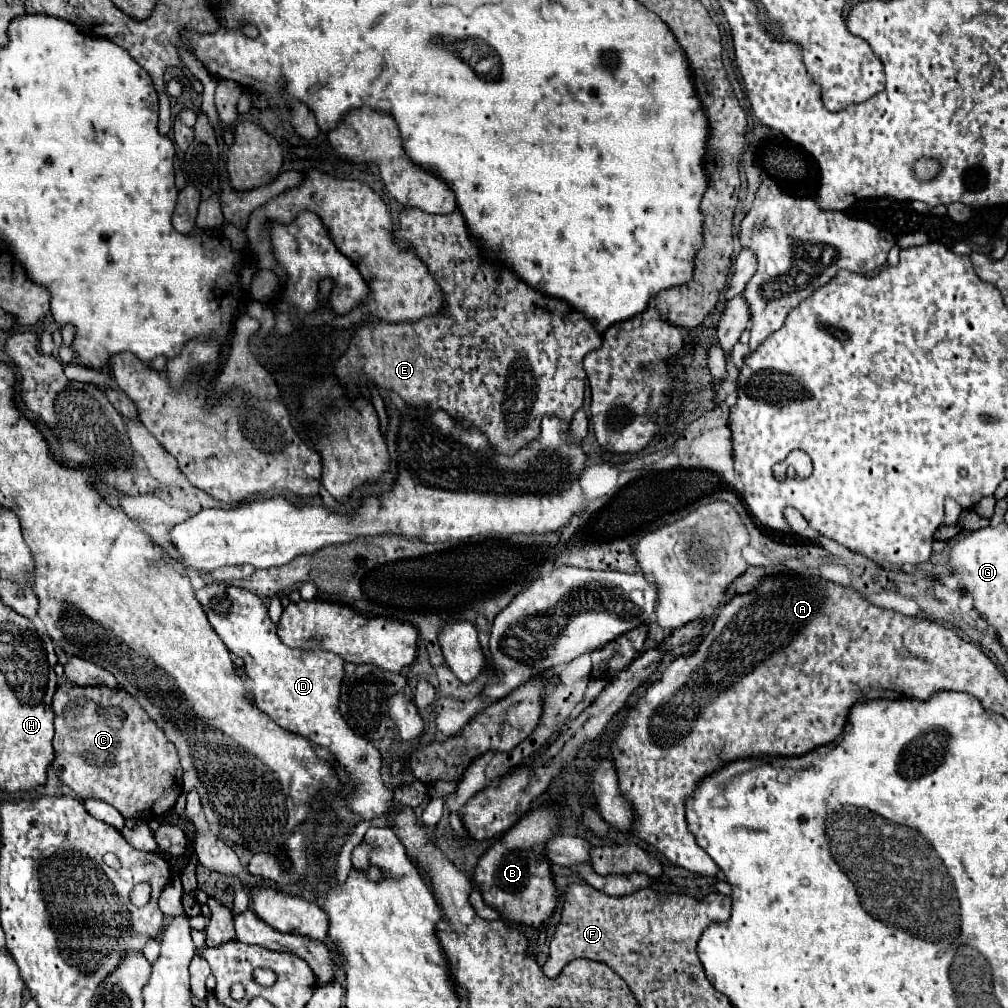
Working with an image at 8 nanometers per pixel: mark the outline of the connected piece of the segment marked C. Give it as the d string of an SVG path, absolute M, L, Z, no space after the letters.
M64 681L54 695L54 749L56 759L52 763L54 773L64 785L68 785L80 799L98 799L120 811L122 817L134 817L138 821L152 821L170 811L182 791L182 771L176 747L164 737L146 711L128 695L122 687L110 689L106 685L78 687Z

